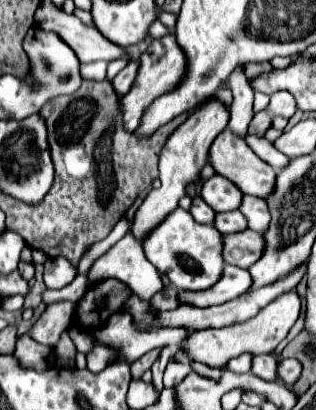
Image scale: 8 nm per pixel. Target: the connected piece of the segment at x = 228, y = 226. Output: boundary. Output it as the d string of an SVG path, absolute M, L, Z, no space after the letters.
M229 210L229 212L219 212L215 214L213 226L221 232L221 234L231 234L231 232L241 232L247 228L247 220L243 218L243 214L239 210Z

